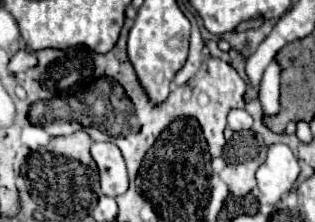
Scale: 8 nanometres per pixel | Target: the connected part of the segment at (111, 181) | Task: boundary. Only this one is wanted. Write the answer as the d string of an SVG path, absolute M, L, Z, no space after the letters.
M93 143L91 157L95 159L101 175L101 191L109 197L123 195L127 191L127 169L123 155L115 143Z

